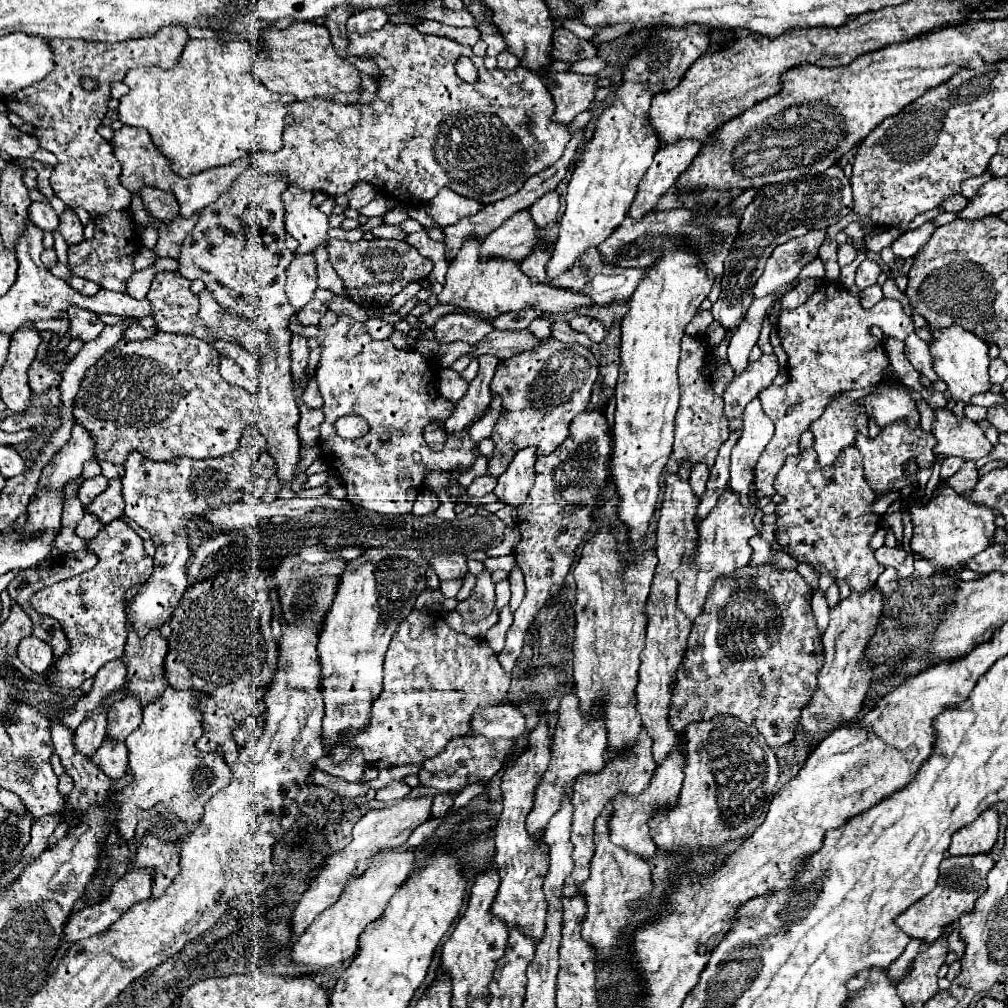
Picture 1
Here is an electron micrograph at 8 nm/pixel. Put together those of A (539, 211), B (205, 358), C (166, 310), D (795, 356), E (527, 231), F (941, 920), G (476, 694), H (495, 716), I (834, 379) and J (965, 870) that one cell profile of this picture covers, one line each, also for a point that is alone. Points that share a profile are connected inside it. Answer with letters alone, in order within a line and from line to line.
A
B
C
D I
E
F J
G
H

